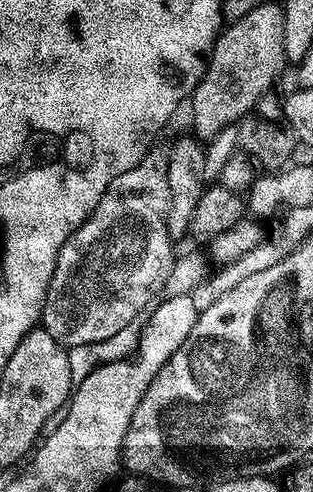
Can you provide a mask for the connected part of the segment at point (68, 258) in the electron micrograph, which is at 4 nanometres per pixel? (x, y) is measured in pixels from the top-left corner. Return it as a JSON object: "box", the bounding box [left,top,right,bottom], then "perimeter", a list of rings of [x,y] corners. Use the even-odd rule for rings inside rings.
{"box":[40,147,175,347],"perimeter":[[[157,147],[138,165],[131,167],[131,171],[123,171],[123,175],[109,184],[93,214],[73,232],[73,236],[67,239],[59,251],[59,259],[45,296],[45,306],[41,308],[40,324],[51,335],[51,339],[60,345],[72,347],[110,339],[111,335],[138,320],[140,313],[144,314],[154,298],[164,290],[175,260],[175,242],[169,236],[167,220],[171,199],[171,187],[167,183],[168,166],[166,150]]]}

